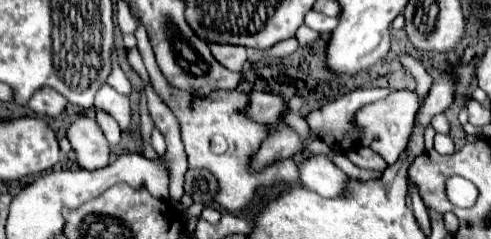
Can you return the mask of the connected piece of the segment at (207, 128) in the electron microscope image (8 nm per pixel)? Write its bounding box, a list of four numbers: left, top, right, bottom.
[136,23,300,213]

